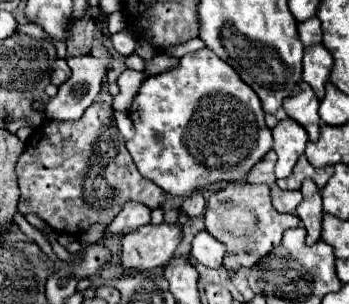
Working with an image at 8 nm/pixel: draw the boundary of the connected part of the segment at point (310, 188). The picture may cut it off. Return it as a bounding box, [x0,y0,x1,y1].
[296,178,324,246]

